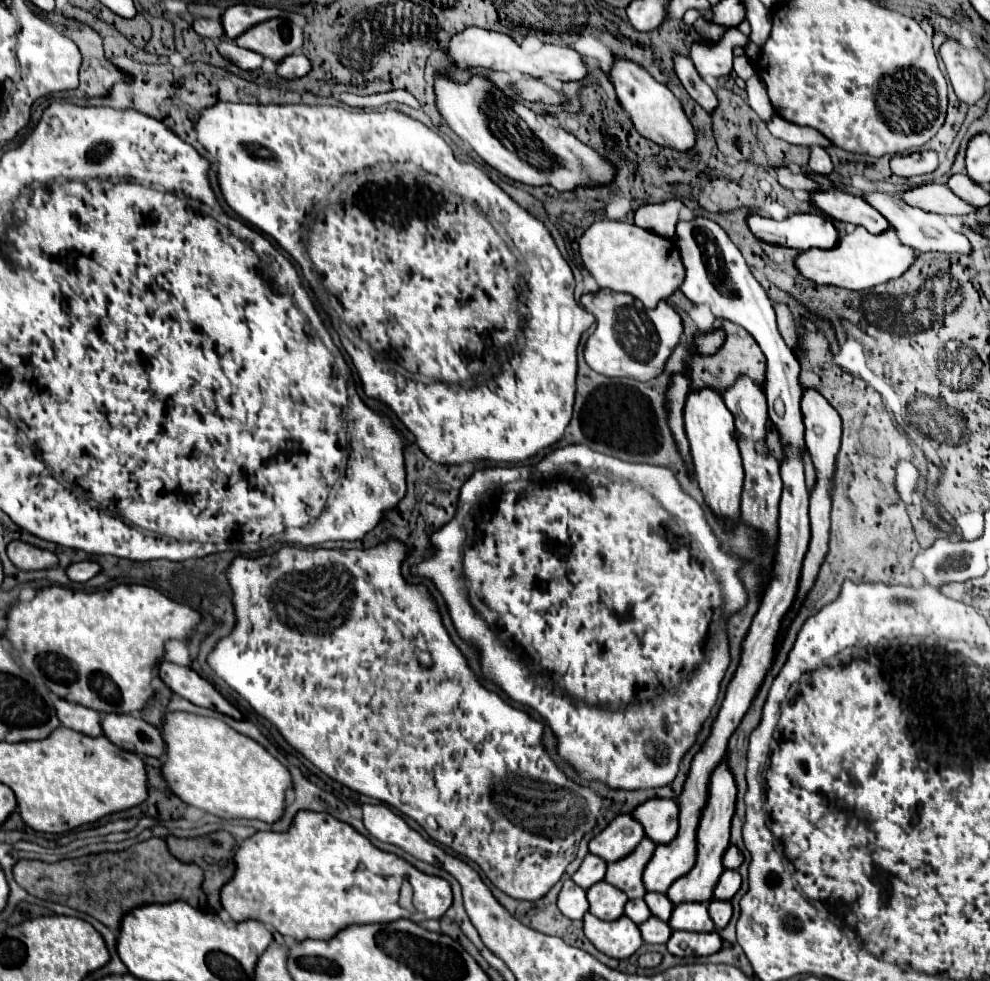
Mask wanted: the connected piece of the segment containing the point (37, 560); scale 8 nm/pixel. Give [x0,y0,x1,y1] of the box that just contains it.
[8,541,58,571]

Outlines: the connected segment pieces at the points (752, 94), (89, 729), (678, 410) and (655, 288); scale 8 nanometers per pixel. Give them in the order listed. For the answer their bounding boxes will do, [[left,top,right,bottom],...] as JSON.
[[745,73,776,123],[54,699,102,737],[668,375,692,467],[578,219,684,309]]

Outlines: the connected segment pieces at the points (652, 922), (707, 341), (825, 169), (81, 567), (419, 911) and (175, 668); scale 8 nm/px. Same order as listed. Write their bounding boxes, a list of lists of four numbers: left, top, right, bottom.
[[640,915,672,943],[694,331,724,353],[808,147,832,175],[68,561,102,581],[220,813,452,941],[160,661,244,719]]

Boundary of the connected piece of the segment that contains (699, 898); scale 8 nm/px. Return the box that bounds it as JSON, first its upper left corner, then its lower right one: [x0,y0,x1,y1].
[668,763,736,905]

